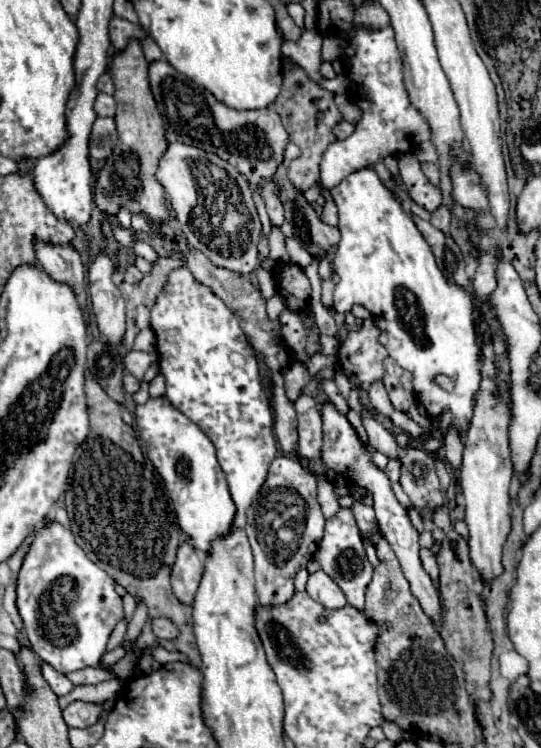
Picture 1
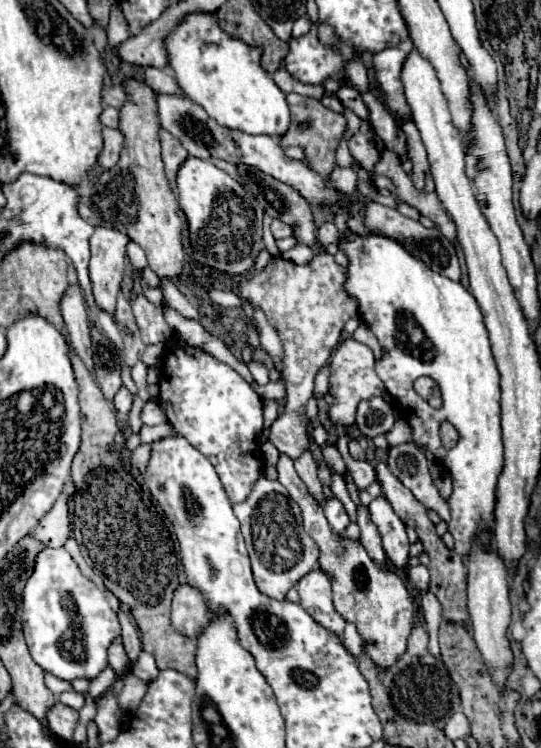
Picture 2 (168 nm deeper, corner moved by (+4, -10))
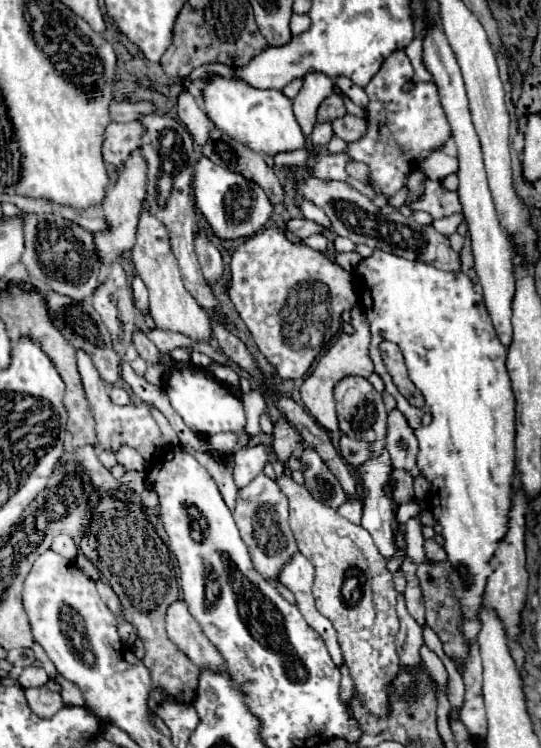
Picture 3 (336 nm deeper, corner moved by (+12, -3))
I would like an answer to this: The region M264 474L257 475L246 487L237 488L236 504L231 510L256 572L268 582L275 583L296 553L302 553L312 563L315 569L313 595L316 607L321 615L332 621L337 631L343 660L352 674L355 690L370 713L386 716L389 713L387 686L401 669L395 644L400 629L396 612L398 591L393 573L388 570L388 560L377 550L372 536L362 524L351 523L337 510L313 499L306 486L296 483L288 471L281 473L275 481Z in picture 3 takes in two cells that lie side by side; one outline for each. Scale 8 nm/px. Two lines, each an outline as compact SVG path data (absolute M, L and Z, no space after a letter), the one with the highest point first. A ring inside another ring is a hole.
M288 471L281 473L275 481L288 499L289 525L296 538L298 552L302 553L315 569L313 595L316 607L321 615L332 621L337 631L343 660L352 674L355 690L370 713L386 716L389 713L387 686L401 669L395 644L400 629L396 612L398 591L394 585L393 573L388 570L388 560L381 555L380 550L377 550L372 536L364 530L362 524L351 523L341 517L337 510L313 499L306 486L296 483Z
M264 474L257 475L246 487L237 488L236 504L231 512L256 572L275 583L292 556L298 553L298 546L289 525L288 499L276 481Z

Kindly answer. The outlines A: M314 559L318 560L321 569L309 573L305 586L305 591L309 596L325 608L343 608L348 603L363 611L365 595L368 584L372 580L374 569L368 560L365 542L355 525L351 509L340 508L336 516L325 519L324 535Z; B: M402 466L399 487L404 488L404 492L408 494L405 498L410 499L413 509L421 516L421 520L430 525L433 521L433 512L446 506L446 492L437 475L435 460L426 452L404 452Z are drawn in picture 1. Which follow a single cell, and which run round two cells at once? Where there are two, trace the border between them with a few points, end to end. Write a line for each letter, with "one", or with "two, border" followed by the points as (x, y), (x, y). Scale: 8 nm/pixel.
A: two, border (320, 569), (338, 586), (347, 602)
B: one

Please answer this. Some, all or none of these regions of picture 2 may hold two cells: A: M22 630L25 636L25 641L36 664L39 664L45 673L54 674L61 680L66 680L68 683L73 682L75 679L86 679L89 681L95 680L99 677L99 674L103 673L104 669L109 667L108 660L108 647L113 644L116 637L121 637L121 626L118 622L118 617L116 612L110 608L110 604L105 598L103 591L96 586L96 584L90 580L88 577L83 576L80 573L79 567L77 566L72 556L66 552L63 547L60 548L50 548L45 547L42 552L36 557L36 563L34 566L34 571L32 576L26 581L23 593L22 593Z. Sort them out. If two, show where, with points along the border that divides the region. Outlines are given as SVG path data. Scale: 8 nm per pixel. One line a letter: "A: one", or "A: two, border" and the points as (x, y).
A: one

